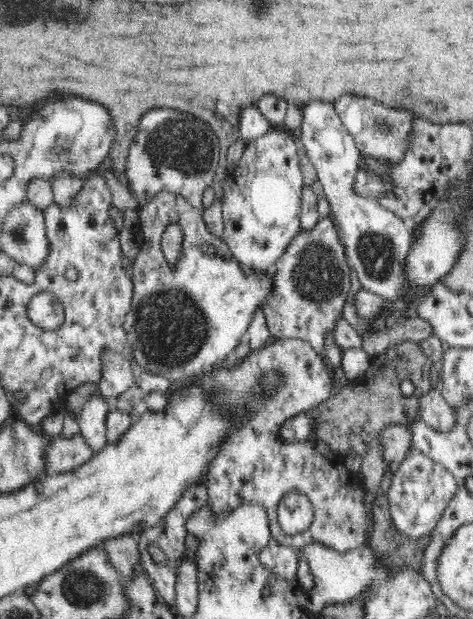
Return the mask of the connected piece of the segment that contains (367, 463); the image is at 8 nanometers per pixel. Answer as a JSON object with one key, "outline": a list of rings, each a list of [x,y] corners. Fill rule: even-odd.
{"outline":[[[408,340],[408,341],[405,341],[405,342],[402,342],[402,343],[396,343],[396,345],[390,345],[390,347],[388,347],[388,349],[386,349],[386,351],[384,351],[384,353],[380,353],[378,355],[374,355],[372,356],[372,359],[371,359],[371,364],[369,365],[368,369],[365,371],[365,373],[359,377],[359,382],[358,381],[352,381],[350,382],[350,389],[346,389],[346,393],[342,393],[342,391],[340,391],[340,393],[333,393],[333,395],[328,398],[326,401],[323,401],[320,405],[317,405],[316,407],[313,407],[312,409],[310,410],[306,410],[304,412],[307,412],[308,414],[311,414],[312,415],[312,418],[314,418],[314,431],[313,431],[313,438],[320,441],[320,442],[323,442],[324,444],[326,445],[329,445],[330,449],[332,449],[332,451],[336,451],[336,453],[339,453],[339,454],[343,454],[345,453],[346,450],[354,450],[357,454],[359,454],[360,456],[363,457],[363,465],[362,465],[362,474],[363,477],[365,478],[365,484],[364,484],[364,504],[366,504],[366,515],[367,515],[367,520],[366,520],[366,537],[365,537],[365,540],[364,540],[364,545],[368,545],[370,540],[371,540],[371,535],[372,535],[372,531],[373,531],[373,519],[374,519],[374,516],[373,516],[373,513],[372,513],[372,508],[373,508],[373,501],[376,497],[376,493],[378,493],[378,491],[380,491],[380,481],[382,480],[382,477],[384,477],[384,473],[387,471],[387,468],[385,467],[385,463],[383,462],[383,449],[382,449],[382,444],[380,444],[380,432],[384,431],[384,429],[388,428],[389,426],[396,426],[398,425],[399,423],[405,421],[406,423],[410,423],[412,421],[415,421],[416,419],[419,419],[419,400],[417,399],[417,395],[420,393],[420,392],[423,392],[423,393],[426,393],[428,390],[432,390],[434,388],[432,388],[431,384],[430,384],[430,366],[431,366],[431,362],[432,362],[432,359],[426,355],[423,354],[423,352],[421,351],[421,347],[419,346],[419,344],[414,341],[414,340]],[[404,376],[407,376],[407,377],[410,377],[410,379],[412,381],[414,381],[414,383],[416,384],[416,389],[417,389],[417,394],[413,394],[413,395],[410,395],[410,396],[404,396],[404,394],[402,394],[402,392],[400,391],[400,388],[399,388],[399,382],[398,380],[402,379]]]}

